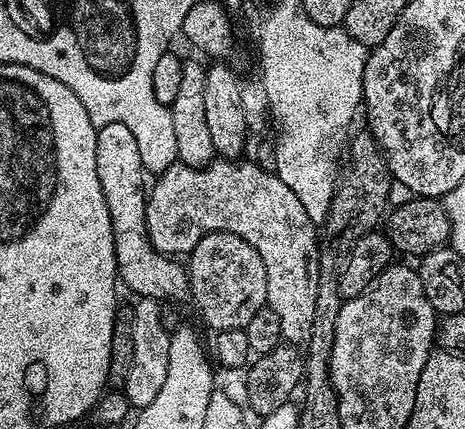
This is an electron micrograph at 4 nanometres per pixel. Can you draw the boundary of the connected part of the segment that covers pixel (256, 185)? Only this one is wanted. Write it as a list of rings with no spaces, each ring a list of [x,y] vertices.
[[[217,157],[206,166],[177,164],[166,168],[153,181],[156,182],[153,186],[151,183],[146,194],[148,239],[160,254],[187,256],[204,234],[210,234],[214,230],[237,234],[256,249],[258,256],[262,256],[262,264],[266,264],[266,306],[274,312],[274,316],[278,316],[281,339],[288,344],[307,344],[314,325],[318,286],[322,279],[322,273],[316,268],[316,256],[320,252],[318,227],[302,208],[302,202],[295,192],[275,172],[271,169],[263,170],[256,162],[244,161]]]

